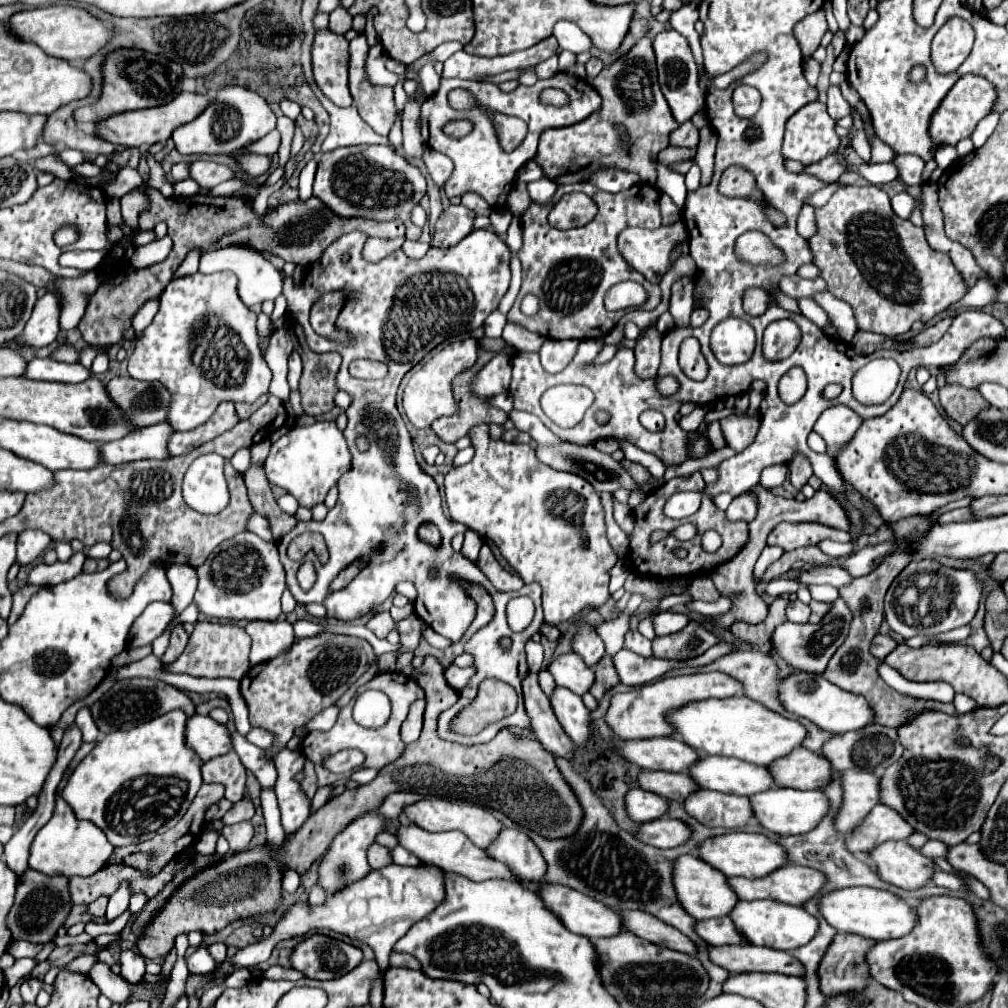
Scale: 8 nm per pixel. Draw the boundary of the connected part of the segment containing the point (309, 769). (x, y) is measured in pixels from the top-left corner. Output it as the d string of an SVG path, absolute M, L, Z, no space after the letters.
M305 760L305 766L303 766L303 782L301 782L301 790L307 792L305 796L312 799L315 795L315 791L318 789L317 777L315 775L314 764L311 760Z

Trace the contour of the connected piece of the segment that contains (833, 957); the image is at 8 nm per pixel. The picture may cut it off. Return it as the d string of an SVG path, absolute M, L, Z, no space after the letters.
M835 934L821 964L819 964L819 988L825 996L833 996L837 992L849 990L863 990L863 976L869 976L869 966L865 964L865 952L873 946L873 940L865 940L863 936L849 936L849 934Z

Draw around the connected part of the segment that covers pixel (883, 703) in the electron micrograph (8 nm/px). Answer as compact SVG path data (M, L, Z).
M897 552L897 556L889 556L889 560L885 560L885 564L881 564L877 570L873 570L873 574L863 576L853 580L847 586L839 588L839 596L847 600L847 604L853 608L853 624L851 630L847 634L845 644L833 654L833 658L829 660L827 670L823 672L823 676L837 684L839 688L853 692L853 694L861 694L867 698L871 710L875 712L873 722L887 726L887 728L897 728L901 726L901 720L905 720L905 716L913 716L913 712L921 712L921 708L933 708L933 710L941 710L945 714L951 716L959 716L959 712L955 710L953 704L941 704L941 702L923 702L923 700L913 700L907 698L899 692L895 692L893 688L889 688L881 676L877 674L877 666L881 664L881 660L877 660L875 656L871 656L869 652L869 644L873 640L873 636L877 634L881 620L883 620L883 598L887 588L891 586L891 582L901 574L901 570L913 560L913 556L901 556L901 552Z

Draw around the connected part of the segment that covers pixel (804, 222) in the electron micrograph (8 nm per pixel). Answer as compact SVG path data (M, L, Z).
M803 206L799 220L797 220L797 232L803 234L805 239L811 238L817 231L815 226L815 216L813 216L813 206Z

